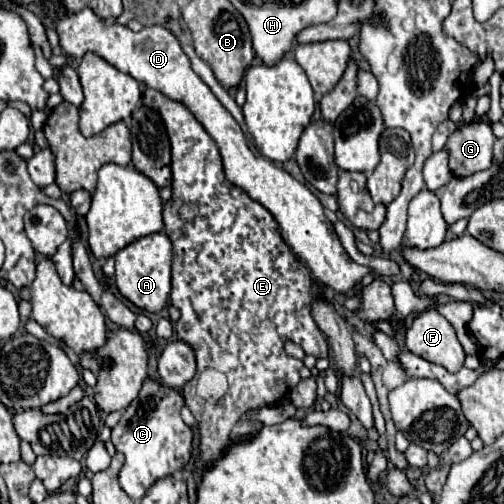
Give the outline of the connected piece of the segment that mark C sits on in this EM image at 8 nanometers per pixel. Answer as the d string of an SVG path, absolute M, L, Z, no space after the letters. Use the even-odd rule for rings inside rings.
M145 380L137 400L131 402L119 424L113 428L111 440L117 452L125 454L125 464L119 470L119 484L129 498L141 500L155 480L183 470L183 466L191 460L193 432L181 420L181 408L183 396L179 390L163 386L157 380Z

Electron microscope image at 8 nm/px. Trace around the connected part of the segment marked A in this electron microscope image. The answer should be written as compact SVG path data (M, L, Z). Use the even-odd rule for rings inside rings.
M155 232L135 240L115 254L115 280L119 292L147 312L161 312L171 292L171 240L165 232Z

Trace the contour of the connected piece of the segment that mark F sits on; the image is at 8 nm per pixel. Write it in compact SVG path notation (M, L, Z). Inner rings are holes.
M433 308L421 312L411 328L407 328L405 346L413 354L443 366L449 372L459 372L465 362L465 350L457 340L455 328Z

